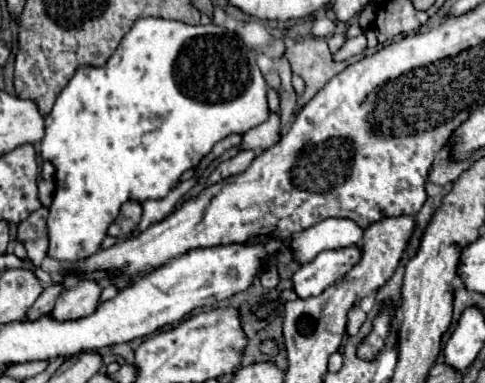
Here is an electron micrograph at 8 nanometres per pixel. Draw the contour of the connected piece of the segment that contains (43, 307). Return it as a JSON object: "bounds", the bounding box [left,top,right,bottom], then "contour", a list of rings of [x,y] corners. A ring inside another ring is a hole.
{"bounds":[28,283,64,319],"contour":[[[52,283],[50,287],[46,287],[42,291],[42,295],[36,299],[36,303],[32,305],[32,309],[28,311],[28,319],[36,319],[44,313],[50,313],[54,309],[54,303],[56,303],[56,297],[64,291],[64,285],[62,283]]]}

